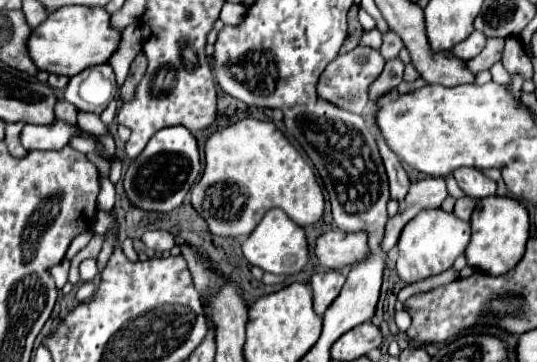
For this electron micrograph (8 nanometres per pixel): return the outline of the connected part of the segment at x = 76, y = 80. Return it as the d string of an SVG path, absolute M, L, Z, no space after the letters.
M85 69L85 71L81 71L77 77L71 77L71 81L69 81L67 89L65 89L65 99L67 99L69 103L73 103L77 109L83 109L83 111L93 111L93 113L101 113L101 111L103 111L103 107L91 105L91 103L83 101L83 99L81 99L81 95L79 95L79 85L81 85L81 81L89 75L89 71L91 71L91 69Z

